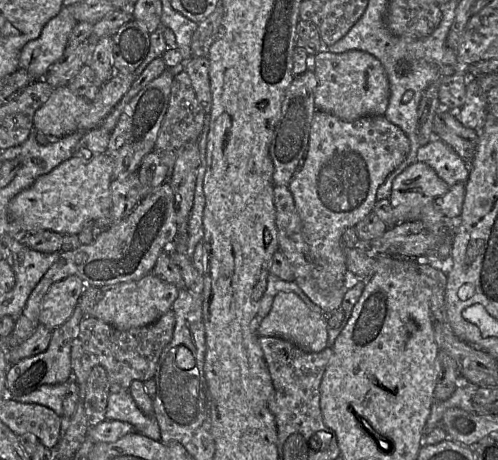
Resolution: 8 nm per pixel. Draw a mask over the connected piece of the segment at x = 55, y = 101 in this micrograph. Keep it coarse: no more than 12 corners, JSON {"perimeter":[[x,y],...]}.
{"perimeter":[[67,85],[35,112],[34,129],[65,137],[90,102]]}

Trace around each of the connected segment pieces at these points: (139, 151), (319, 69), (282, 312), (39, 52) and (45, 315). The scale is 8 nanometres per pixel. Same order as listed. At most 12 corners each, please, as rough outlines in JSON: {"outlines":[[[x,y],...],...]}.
{"outlines":[[[165,69],[126,105],[107,154],[113,178],[154,150],[174,75]],[[360,50],[311,56],[316,110],[385,113],[382,64]],[[294,292],[275,296],[257,330],[306,352],[328,347],[324,315]],[[63,6],[22,48],[19,67],[43,79],[63,55],[77,23]],[[76,275],[53,283],[39,324],[53,331],[73,314],[86,284]]]}

